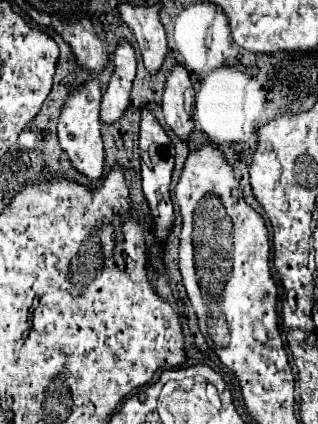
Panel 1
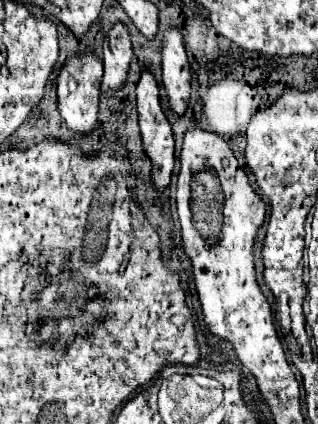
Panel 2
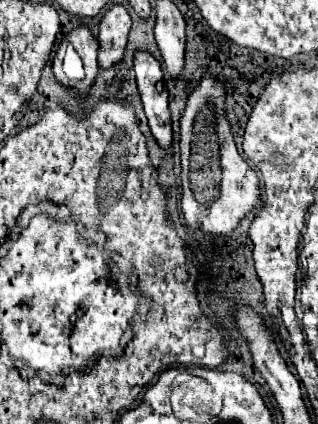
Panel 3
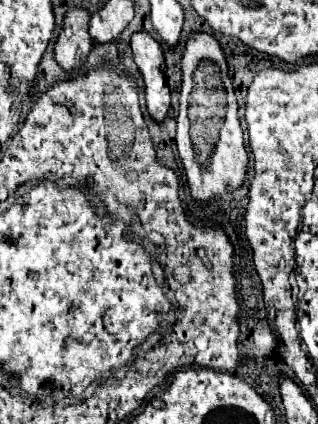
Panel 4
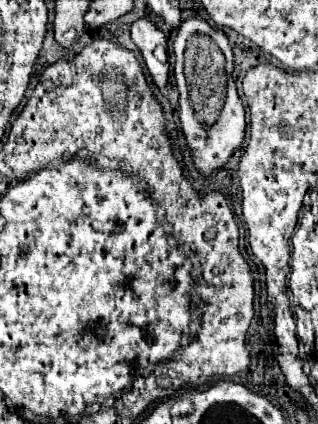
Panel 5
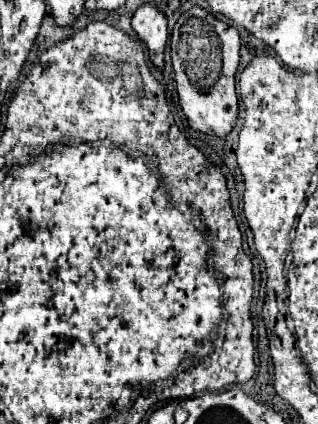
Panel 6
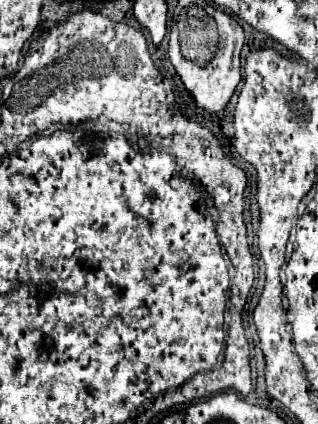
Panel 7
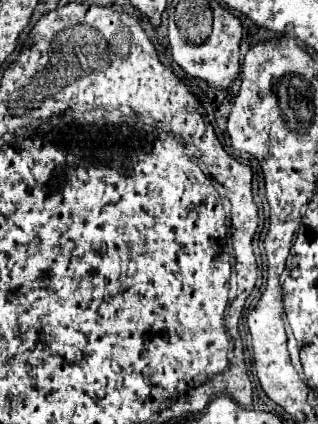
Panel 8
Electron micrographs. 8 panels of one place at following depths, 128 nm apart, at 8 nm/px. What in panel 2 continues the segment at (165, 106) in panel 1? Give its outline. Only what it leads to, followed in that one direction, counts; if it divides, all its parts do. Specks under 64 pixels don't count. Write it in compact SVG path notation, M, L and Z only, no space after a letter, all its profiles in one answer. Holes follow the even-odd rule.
M170 28L164 34L162 50L162 86L168 92L168 110L174 116L184 116L190 104L190 66L184 52L180 30Z

